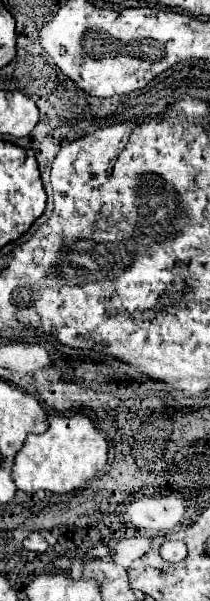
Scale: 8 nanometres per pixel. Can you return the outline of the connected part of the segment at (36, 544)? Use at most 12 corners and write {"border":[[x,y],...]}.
{"border":[[32,532],[24,540],[24,548],[46,552],[48,542],[40,532]]}

